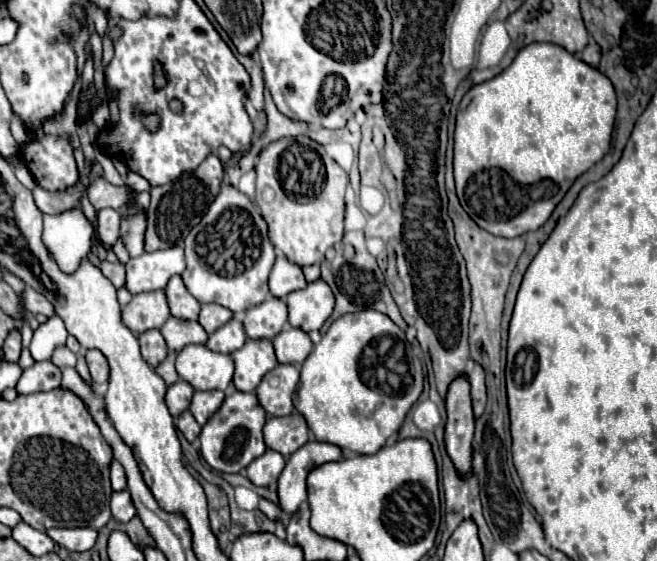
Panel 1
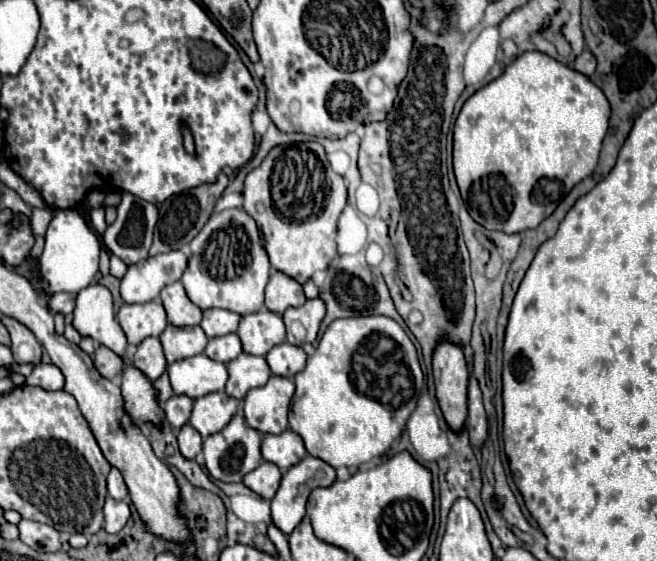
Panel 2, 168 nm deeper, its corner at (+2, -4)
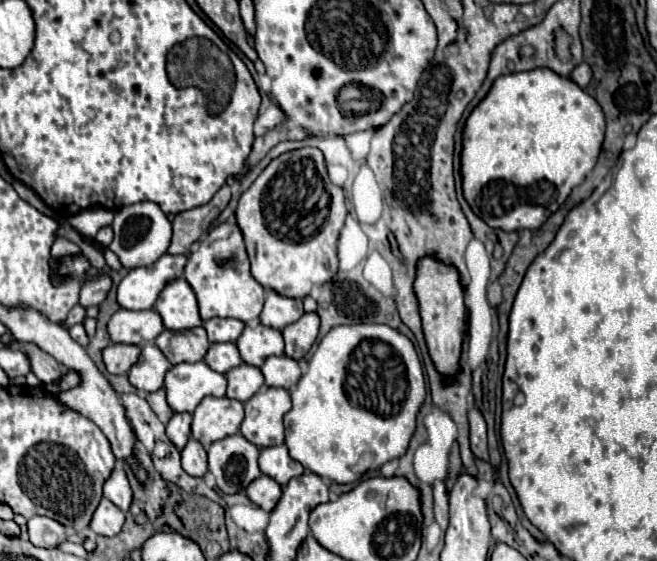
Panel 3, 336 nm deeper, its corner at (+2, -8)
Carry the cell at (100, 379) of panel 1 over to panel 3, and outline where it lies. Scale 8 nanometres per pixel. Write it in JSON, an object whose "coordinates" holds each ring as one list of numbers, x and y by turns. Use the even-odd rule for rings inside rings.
{"coordinates":[[109,345,103,349,103,363,109,373,125,375,139,357,139,347,135,345]]}

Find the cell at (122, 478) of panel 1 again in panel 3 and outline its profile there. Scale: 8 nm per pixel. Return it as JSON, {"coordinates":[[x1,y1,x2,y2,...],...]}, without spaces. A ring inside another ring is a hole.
{"coordinates":[[121,463,113,469,111,477,105,481,103,495,109,501,113,501,121,511,127,511,129,509,133,493,131,493,131,487,129,487,129,481,127,481,127,475,125,475,125,469,123,469]]}

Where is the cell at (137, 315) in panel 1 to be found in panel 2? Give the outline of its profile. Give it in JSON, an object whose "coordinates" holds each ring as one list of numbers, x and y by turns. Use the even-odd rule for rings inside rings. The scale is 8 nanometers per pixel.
{"coordinates":[[159,299,141,305,125,303,117,313,117,321,131,345,139,345,145,337,159,337,167,327,167,315]]}

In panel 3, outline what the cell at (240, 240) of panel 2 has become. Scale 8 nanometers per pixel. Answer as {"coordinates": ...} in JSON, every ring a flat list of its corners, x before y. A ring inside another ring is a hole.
{"coordinates":[[225,221,221,225,215,225,201,241,199,249,187,255,185,279,197,295,203,321,213,317,233,317,243,323,259,319,265,295,261,283,257,283,251,275,243,233,235,223]]}

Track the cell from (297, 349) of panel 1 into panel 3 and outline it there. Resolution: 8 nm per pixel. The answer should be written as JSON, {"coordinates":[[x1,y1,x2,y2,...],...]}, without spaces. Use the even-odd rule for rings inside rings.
{"coordinates":[[273,355,265,359,261,373,269,387,283,387,283,389,293,389,301,377,299,363,287,355,279,355,279,357]]}

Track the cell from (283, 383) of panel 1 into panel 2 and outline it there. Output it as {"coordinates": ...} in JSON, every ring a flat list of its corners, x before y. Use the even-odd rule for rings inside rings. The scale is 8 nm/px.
{"coordinates":[[271,375,263,387,249,391,243,399,243,417,249,427,259,433,279,435,287,429,289,403,295,383,287,377]]}

